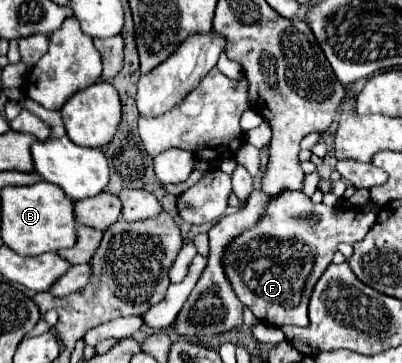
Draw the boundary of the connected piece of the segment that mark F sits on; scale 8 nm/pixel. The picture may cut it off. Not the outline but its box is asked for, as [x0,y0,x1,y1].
[223,190,375,326]

